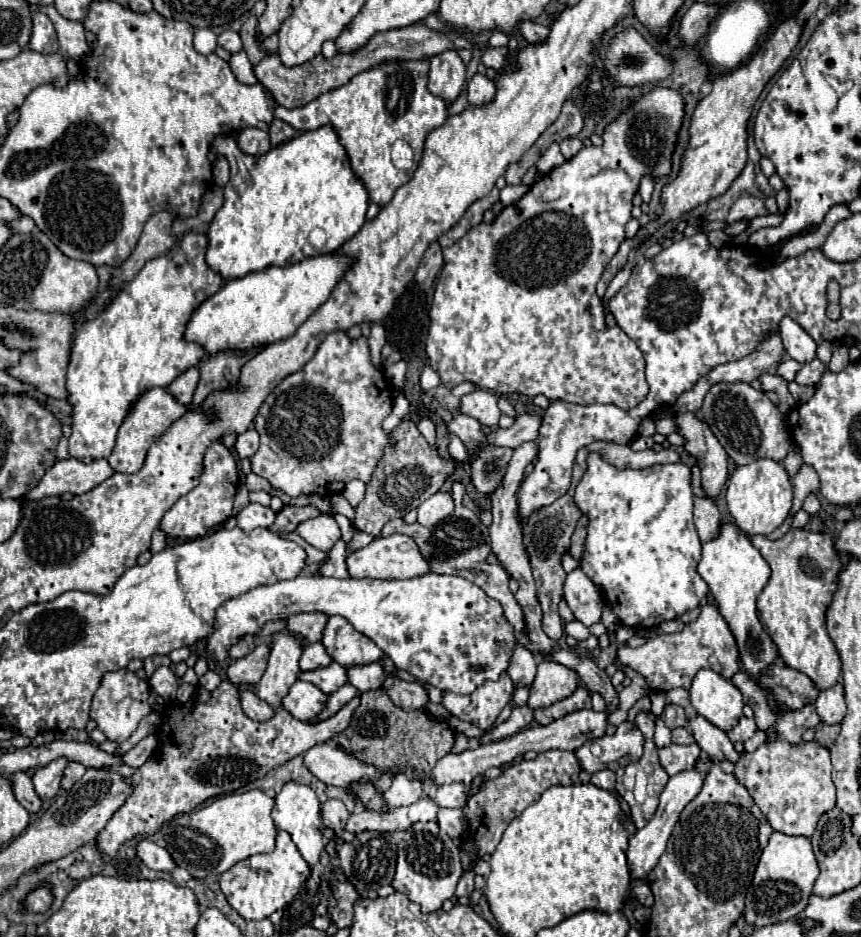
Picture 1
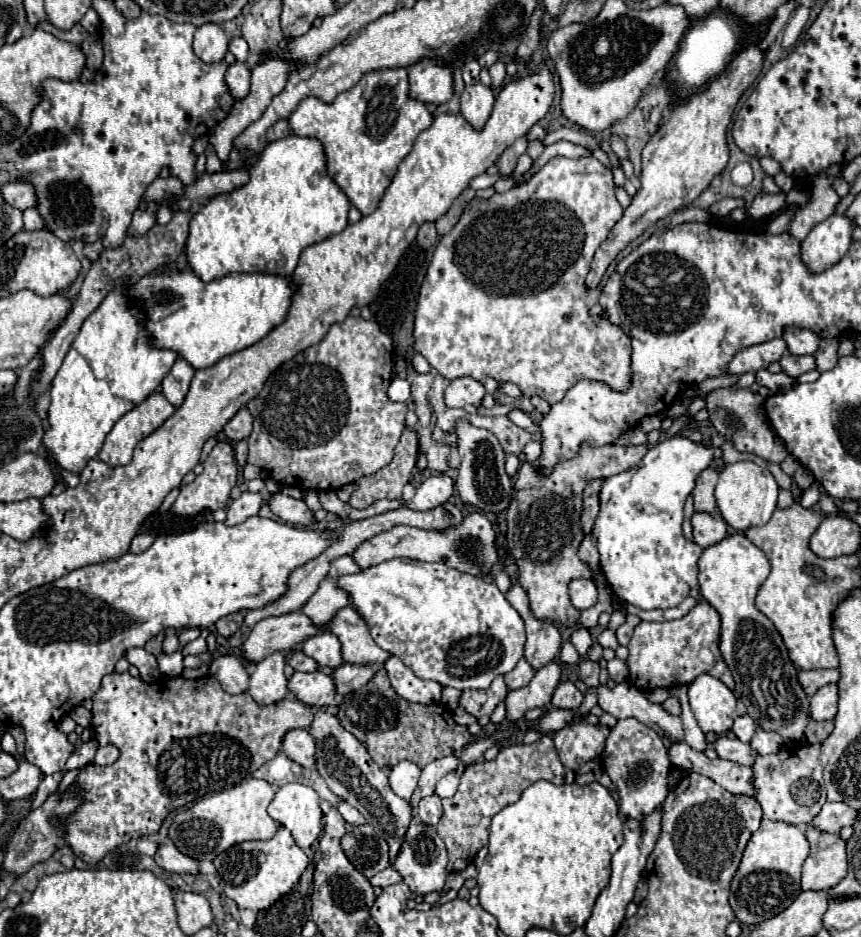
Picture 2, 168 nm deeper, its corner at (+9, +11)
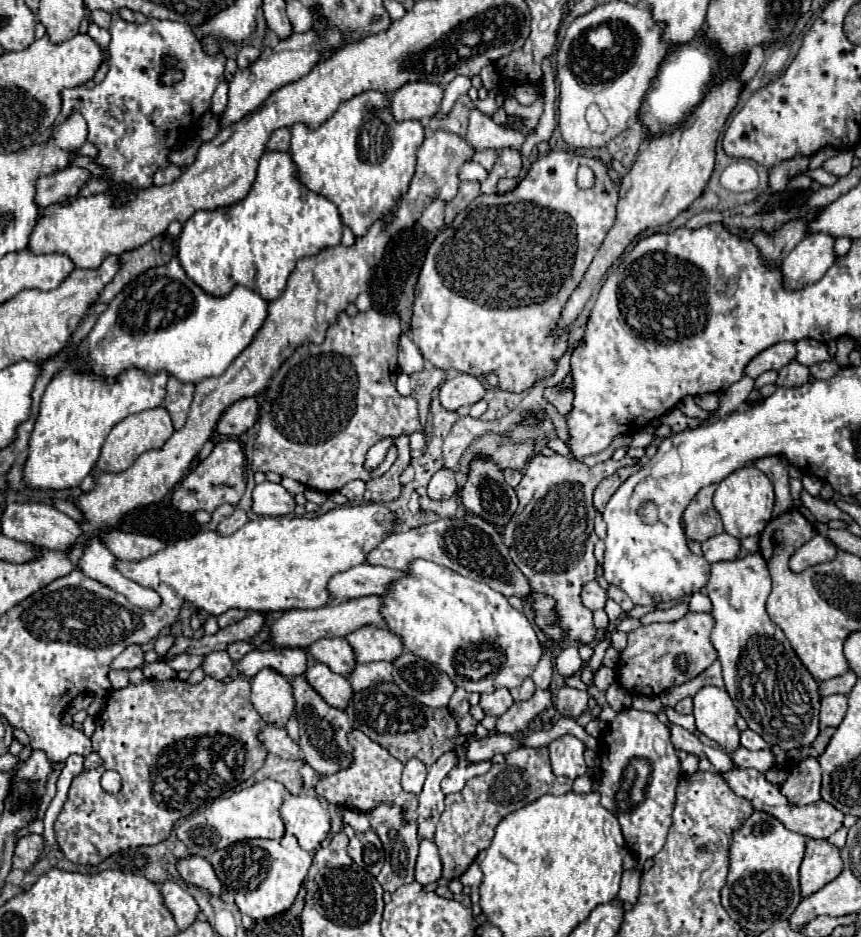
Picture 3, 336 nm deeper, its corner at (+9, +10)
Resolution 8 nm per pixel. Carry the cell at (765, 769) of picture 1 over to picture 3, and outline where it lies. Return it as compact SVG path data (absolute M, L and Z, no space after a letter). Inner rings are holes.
M806 758L796 764L780 792L796 806L808 806L820 800L820 764L816 758Z

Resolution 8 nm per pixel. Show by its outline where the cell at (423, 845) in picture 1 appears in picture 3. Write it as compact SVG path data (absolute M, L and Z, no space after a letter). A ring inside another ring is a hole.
M422 840L416 862L416 882L420 882L422 886L432 884L440 880L440 874L442 874L442 862L436 844L432 840Z

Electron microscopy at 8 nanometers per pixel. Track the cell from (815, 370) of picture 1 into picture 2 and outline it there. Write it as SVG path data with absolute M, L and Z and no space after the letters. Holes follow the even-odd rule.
M784 353L784 357L780 359L780 365L782 365L782 371L786 375L790 375L792 379L798 379L802 373L816 369L816 359L814 359L814 355L796 357L796 355Z

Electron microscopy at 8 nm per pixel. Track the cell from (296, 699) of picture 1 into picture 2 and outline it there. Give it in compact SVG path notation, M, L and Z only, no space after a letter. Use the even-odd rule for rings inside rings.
M322 671L314 673L294 673L288 679L290 695L306 705L336 705L334 701L334 681Z

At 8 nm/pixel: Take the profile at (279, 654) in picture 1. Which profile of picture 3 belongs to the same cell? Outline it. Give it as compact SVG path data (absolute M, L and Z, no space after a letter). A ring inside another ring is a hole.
M264 668L252 680L252 704L264 722L286 728L294 712L294 696L290 682L278 672Z

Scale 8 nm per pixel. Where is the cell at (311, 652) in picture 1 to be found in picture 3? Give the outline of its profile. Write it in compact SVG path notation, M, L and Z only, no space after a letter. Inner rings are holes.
M324 638L310 646L312 658L326 664L332 672L348 676L356 666L356 654L346 638Z

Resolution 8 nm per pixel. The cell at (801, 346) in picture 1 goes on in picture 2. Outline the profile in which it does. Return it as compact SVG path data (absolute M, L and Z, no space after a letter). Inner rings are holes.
M784 327L782 339L786 341L788 351L792 355L814 353L818 349L818 341L820 341L820 337L816 337L816 333L812 333L810 329L800 329L800 327Z

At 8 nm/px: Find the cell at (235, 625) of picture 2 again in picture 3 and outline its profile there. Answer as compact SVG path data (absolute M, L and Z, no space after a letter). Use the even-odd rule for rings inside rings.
M232 608L232 610L226 610L224 614L220 614L220 616L218 616L218 624L220 624L220 628L224 628L224 626L230 626L232 622L238 622L238 620L242 620L246 614L248 614L246 610L236 610L236 608Z

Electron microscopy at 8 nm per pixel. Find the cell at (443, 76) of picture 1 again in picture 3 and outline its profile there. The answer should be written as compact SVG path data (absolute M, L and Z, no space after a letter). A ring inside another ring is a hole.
M410 82L392 94L390 110L396 122L422 120L438 112L444 90L438 84Z

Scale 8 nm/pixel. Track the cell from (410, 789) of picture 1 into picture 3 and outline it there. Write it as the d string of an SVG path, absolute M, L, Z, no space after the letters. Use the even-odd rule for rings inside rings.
M412 758L406 766L404 766L404 774L402 774L402 788L406 792L414 792L414 794L420 794L422 786L424 786L424 780L426 780L426 766Z

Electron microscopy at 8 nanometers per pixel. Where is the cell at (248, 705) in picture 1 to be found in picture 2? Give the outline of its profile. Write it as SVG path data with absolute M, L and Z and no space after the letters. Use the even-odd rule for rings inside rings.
M234 655L214 659L210 665L210 675L214 675L220 681L226 693L236 695L248 691L248 673L240 663L240 659Z

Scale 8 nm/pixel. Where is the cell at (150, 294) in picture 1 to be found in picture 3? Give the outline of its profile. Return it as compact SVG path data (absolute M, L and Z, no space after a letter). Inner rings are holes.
M64 368L48 384L40 412L30 434L28 460L24 464L22 480L28 488L38 490L66 490L76 488L92 472L100 456L100 448L110 430L130 414L158 408L166 396L168 374L144 374L128 370L116 384L106 384L102 378L86 370Z

